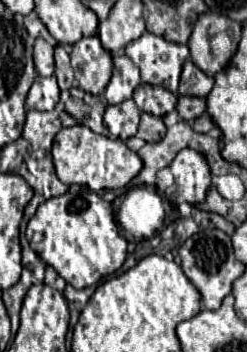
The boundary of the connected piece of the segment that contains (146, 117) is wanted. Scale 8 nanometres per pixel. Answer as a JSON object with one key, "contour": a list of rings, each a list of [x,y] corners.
{"contour":[[[147,112],[141,114],[141,124],[139,124],[139,132],[137,132],[139,138],[143,138],[145,142],[161,142],[165,138],[165,132],[167,132],[167,128],[163,124],[163,118],[147,114]]]}

